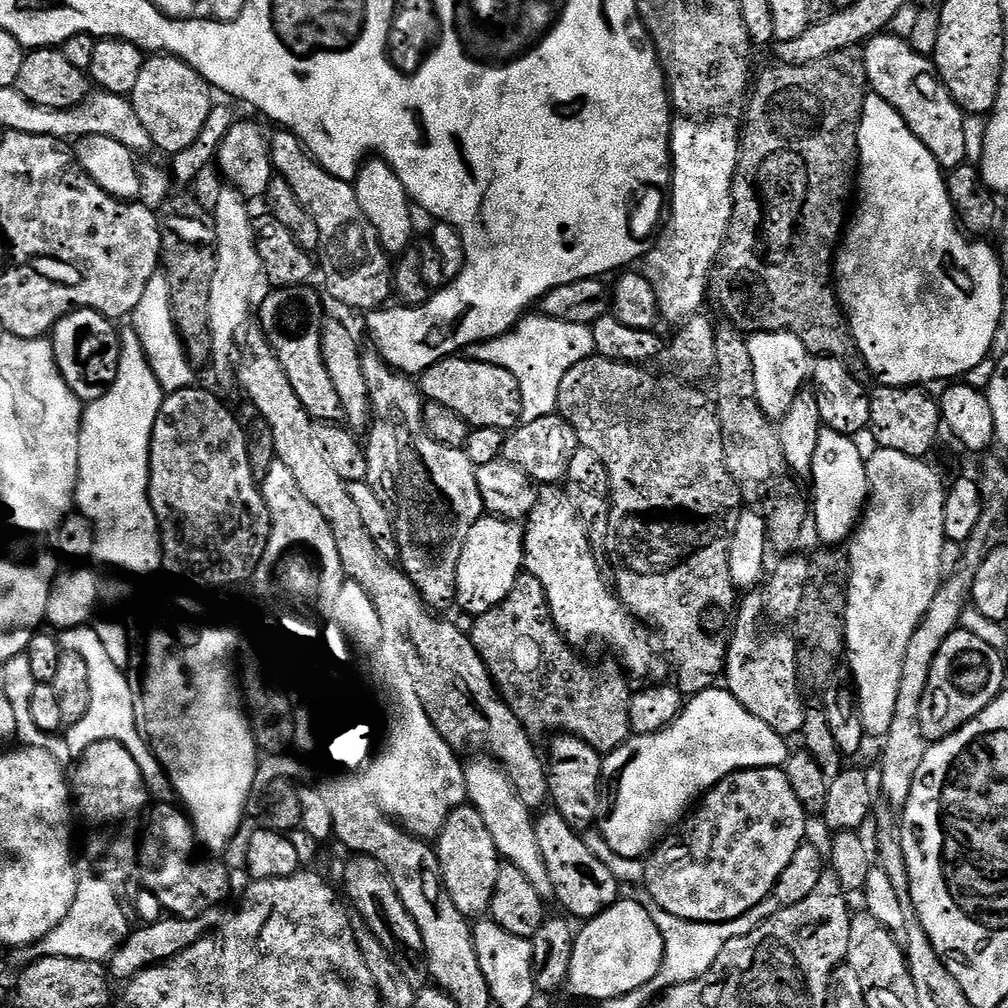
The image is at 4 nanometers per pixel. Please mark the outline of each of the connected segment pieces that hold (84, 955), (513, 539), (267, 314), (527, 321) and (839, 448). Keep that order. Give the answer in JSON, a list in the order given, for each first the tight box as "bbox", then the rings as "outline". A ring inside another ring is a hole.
[{"bbox":[34,876,129,963],"outline":[[[80,876],[80,885],[76,891],[74,906],[70,906],[70,914],[66,914],[66,918],[62,918],[59,926],[35,945],[34,952],[37,952],[37,957],[70,958],[74,961],[93,963],[96,958],[94,950],[102,954],[107,944],[116,946],[125,939],[129,931],[128,920],[120,909],[120,900],[116,897],[115,890],[108,885],[111,883],[97,876]]]},{"bbox":[455,514,526,618],"outline":[[[485,514],[481,516],[478,522],[474,522],[474,526],[470,526],[470,535],[466,537],[466,542],[462,546],[462,558],[458,558],[458,578],[456,579],[456,598],[455,603],[457,605],[461,604],[466,611],[469,612],[469,617],[475,618],[486,614],[494,606],[498,606],[505,600],[506,597],[514,590],[514,586],[518,581],[520,581],[522,573],[525,571],[526,565],[524,562],[524,528],[521,527],[519,523],[513,522],[511,520],[504,520],[500,516],[494,516]]]},{"bbox":[258,284,345,422],"outline":[[[298,284],[295,288],[271,289],[272,293],[258,304],[260,320],[268,331],[267,343],[271,351],[280,359],[292,384],[296,387],[298,398],[306,406],[313,420],[317,422],[340,422],[345,419],[342,398],[334,388],[330,370],[324,361],[324,304],[318,293],[308,284]]]},{"bbox":[466,314,596,422],"outline":[[[528,314],[515,328],[506,334],[495,336],[492,340],[483,340],[481,344],[471,344],[466,349],[470,360],[502,366],[518,378],[518,390],[522,394],[523,422],[534,422],[534,418],[546,418],[557,411],[556,403],[562,386],[562,378],[578,362],[590,358],[596,351],[594,334],[587,324],[558,322],[543,314]]]},{"bbox":[810,428,868,546],"outline":[[[824,428],[818,438],[818,450],[814,450],[814,462],[810,473],[813,496],[810,500],[810,516],[813,521],[816,519],[816,532],[821,540],[819,543],[824,546],[843,545],[859,525],[868,503],[868,465],[865,453],[860,453],[856,443],[853,437]]]}]

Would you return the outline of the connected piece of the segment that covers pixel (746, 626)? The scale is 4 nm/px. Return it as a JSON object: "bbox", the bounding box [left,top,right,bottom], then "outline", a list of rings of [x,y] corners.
{"bbox":[723,594,806,738],"outline":[[[756,594],[745,595],[748,597],[739,601],[736,629],[732,632],[732,640],[727,641],[728,658],[724,662],[723,679],[728,691],[738,698],[742,707],[754,714],[754,718],[762,718],[762,722],[777,734],[791,738],[795,732],[796,735],[803,733],[806,722],[806,696],[796,669],[796,642],[791,635],[783,636],[780,630],[767,632],[764,629],[764,596],[752,595]]]}

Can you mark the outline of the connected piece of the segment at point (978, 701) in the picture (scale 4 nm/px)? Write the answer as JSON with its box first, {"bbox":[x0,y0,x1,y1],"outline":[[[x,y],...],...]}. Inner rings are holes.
{"bbox":[922,630,1005,742],"outline":[[[957,630],[942,642],[930,670],[930,682],[922,698],[922,734],[930,742],[944,740],[971,720],[1005,691],[1004,660],[1001,649],[986,646],[982,638]]]}

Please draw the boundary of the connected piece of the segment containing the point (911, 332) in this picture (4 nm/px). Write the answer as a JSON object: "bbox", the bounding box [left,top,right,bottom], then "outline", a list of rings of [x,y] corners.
{"bbox":[834,94,1004,388],"outline":[[[870,94],[864,99],[864,109],[862,110],[862,118],[860,119],[860,129],[858,130],[858,150],[860,151],[860,159],[858,161],[858,200],[860,196],[860,205],[855,205],[854,215],[850,220],[850,227],[843,233],[842,239],[836,249],[834,257],[834,283],[836,285],[836,295],[840,297],[840,306],[844,309],[844,315],[848,318],[848,327],[852,330],[852,337],[856,340],[856,349],[862,354],[865,364],[868,366],[871,379],[877,385],[885,388],[911,388],[913,386],[929,386],[935,380],[948,380],[944,382],[952,382],[957,378],[967,377],[968,373],[973,372],[979,364],[985,363],[992,352],[992,343],[996,340],[996,335],[1000,332],[1000,319],[1004,316],[1004,268],[997,249],[992,248],[980,238],[969,238],[958,227],[958,217],[955,208],[952,207],[952,199],[948,193],[945,173],[942,171],[939,162],[934,158],[934,154],[930,154],[930,150],[926,150],[926,146],[920,141],[906,126],[906,122],[898,114],[898,110],[894,110],[894,106],[890,106],[890,102],[886,102],[881,96]]]}

